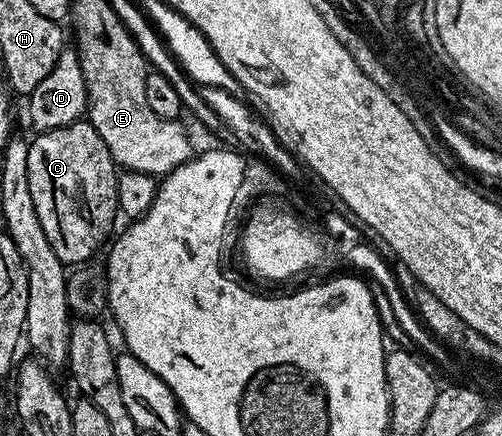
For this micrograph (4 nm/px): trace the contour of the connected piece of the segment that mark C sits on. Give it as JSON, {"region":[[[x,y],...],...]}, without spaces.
{"region":[[[90,122],[70,123],[61,129],[44,131],[30,140],[29,149],[29,194],[33,196],[33,209],[37,209],[37,218],[41,221],[41,229],[45,229],[45,237],[49,237],[49,245],[53,245],[53,253],[65,265],[83,265],[95,255],[95,250],[108,242],[107,234],[115,223],[115,215],[119,211],[117,201],[117,164],[111,160],[105,141],[93,129]]]}

